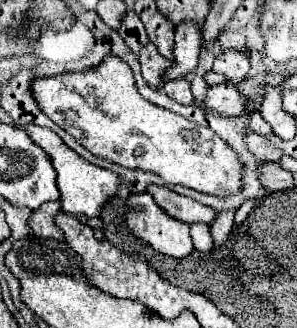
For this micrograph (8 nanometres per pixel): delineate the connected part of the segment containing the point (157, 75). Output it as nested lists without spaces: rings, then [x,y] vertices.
[[[146,44],[140,52],[140,64],[142,64],[142,76],[152,88],[160,88],[162,82],[162,70],[170,66],[170,60],[162,58],[158,50],[154,50],[154,44]]]

